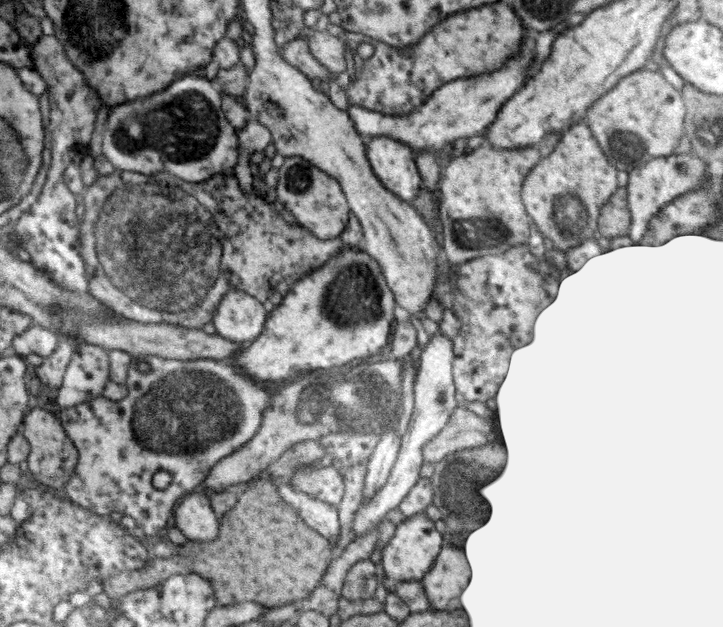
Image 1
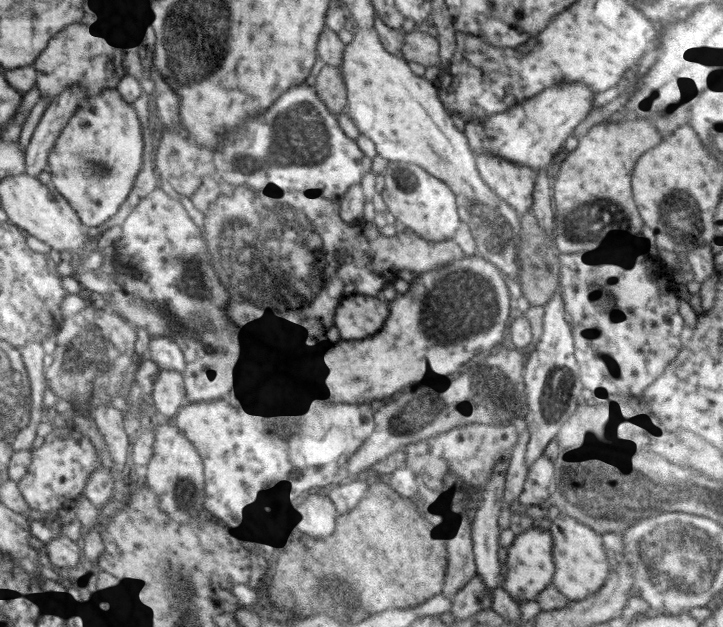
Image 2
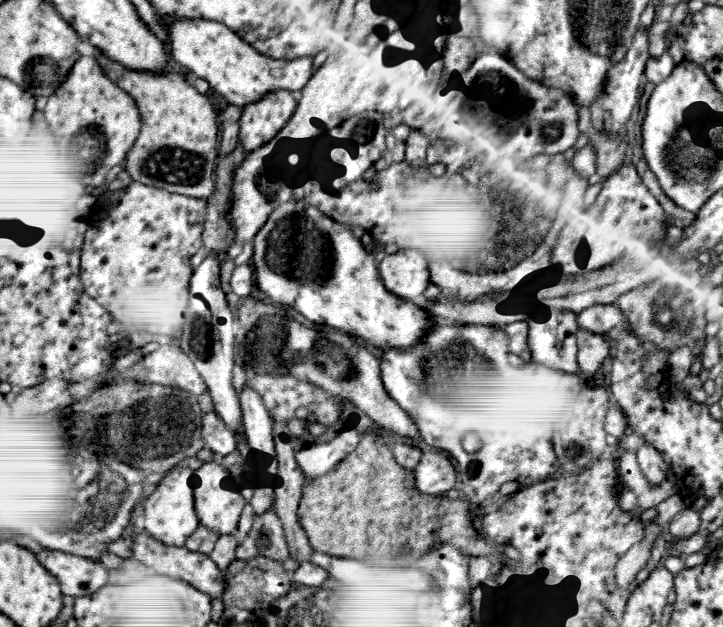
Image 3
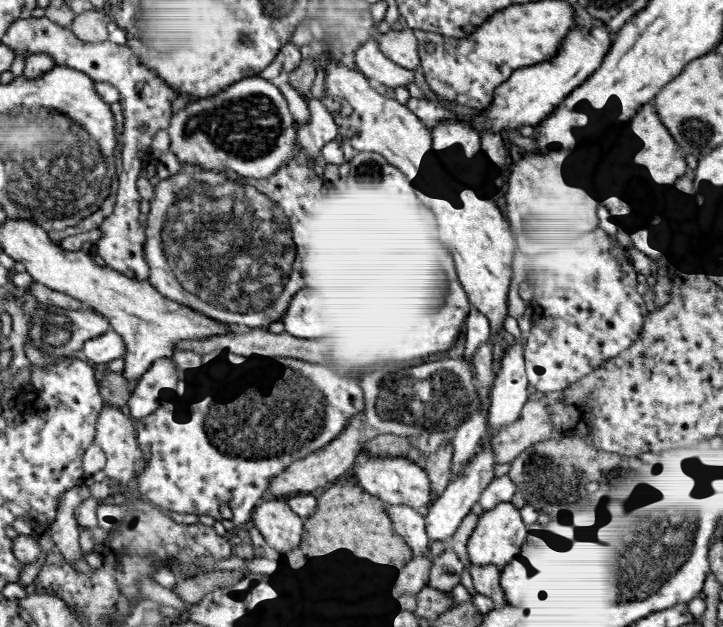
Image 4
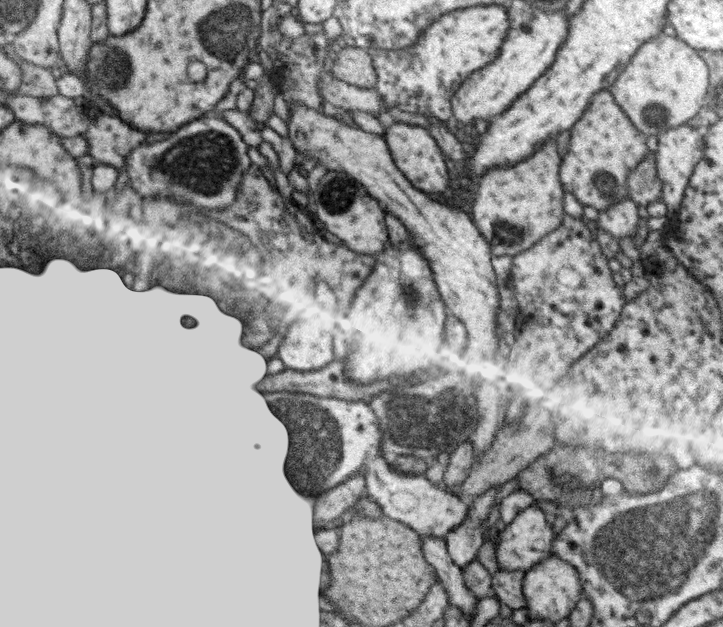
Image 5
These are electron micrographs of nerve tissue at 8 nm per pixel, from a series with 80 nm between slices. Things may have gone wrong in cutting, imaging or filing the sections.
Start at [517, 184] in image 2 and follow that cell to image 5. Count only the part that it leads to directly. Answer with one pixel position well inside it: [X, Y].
[415, 153]

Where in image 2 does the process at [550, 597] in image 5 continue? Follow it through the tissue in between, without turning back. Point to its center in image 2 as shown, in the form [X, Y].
[580, 567]

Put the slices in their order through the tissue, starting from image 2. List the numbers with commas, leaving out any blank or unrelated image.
2, 3, 1, 4, 5

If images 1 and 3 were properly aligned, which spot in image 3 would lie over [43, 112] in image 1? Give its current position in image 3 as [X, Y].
[642, 100]

